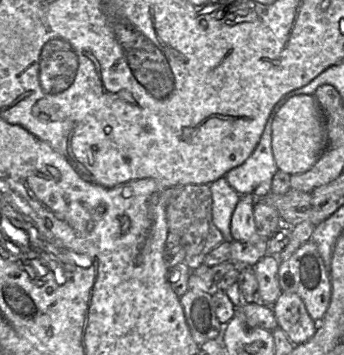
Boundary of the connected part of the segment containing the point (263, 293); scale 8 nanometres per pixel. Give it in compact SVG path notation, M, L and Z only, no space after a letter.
M267 254L252 267L258 282L258 296L267 306L272 306L282 293L278 280L279 263L276 256Z

